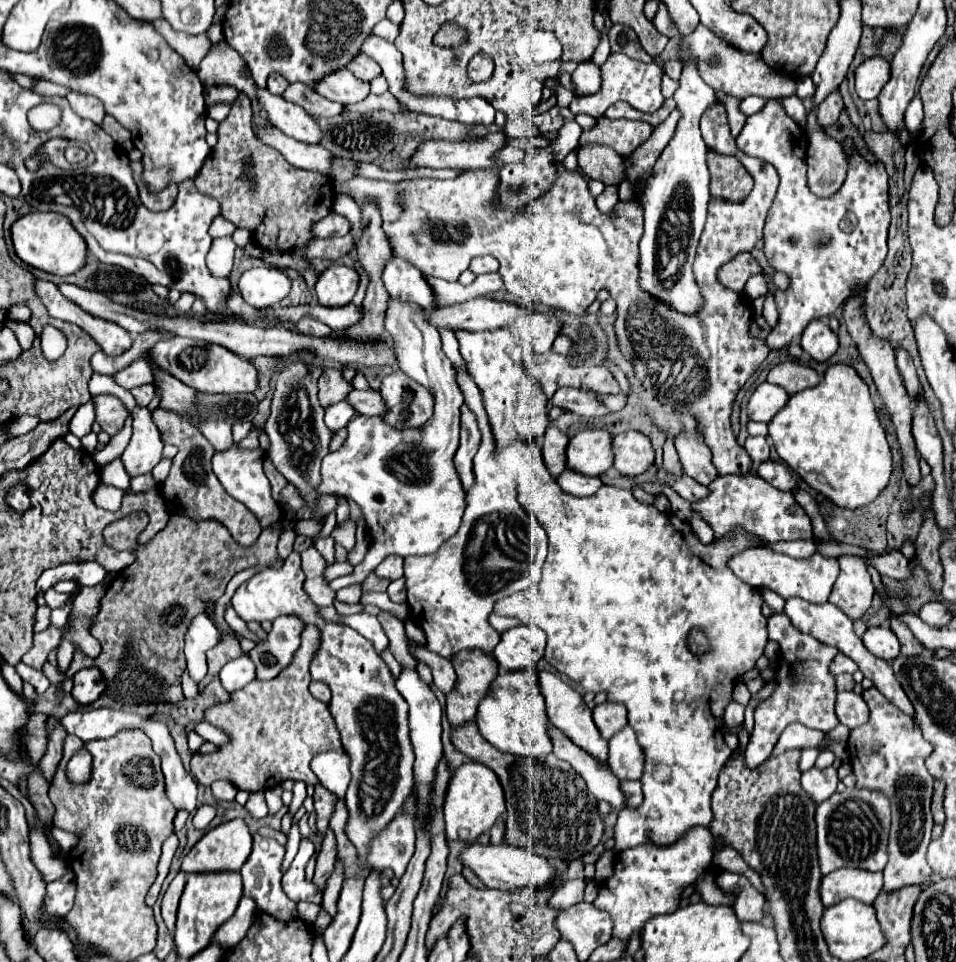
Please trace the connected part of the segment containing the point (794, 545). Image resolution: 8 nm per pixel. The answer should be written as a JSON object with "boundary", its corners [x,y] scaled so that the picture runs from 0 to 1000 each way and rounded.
{"boundary":[[[842,560],[811,562],[811,564],[804,564],[804,571],[813,573],[813,575],[821,575],[821,577],[832,579],[832,581],[846,581],[855,573],[855,564],[846,564]]]}

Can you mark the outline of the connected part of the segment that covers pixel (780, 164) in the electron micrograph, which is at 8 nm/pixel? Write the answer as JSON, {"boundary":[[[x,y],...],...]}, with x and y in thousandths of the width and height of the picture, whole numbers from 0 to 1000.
{"boundary":[[[819,101],[804,103],[794,117],[781,122],[781,128],[779,128],[777,136],[773,138],[773,142],[771,142],[769,147],[771,147],[771,153],[773,153],[777,159],[806,169],[806,172],[815,178],[815,184],[819,184],[819,194],[815,196],[815,203],[811,205],[809,215],[804,217],[804,223],[802,223],[802,230],[800,230],[800,238],[798,238],[798,263],[800,263],[804,275],[806,275],[811,282],[819,282],[819,284],[825,288],[825,298],[823,298],[823,300],[813,300],[813,302],[809,302],[809,309],[811,309],[811,315],[813,315],[813,323],[815,323],[815,332],[813,332],[813,338],[809,340],[809,344],[806,344],[806,346],[802,348],[802,352],[800,352],[800,359],[802,359],[806,365],[809,365],[809,363],[819,363],[823,357],[827,357],[829,350],[834,350],[834,348],[840,346],[842,338],[844,338],[848,332],[853,332],[853,330],[855,330],[855,332],[865,332],[865,330],[869,330],[869,327],[876,323],[876,319],[880,319],[882,313],[892,305],[892,300],[894,300],[896,296],[905,296],[905,294],[911,290],[911,286],[913,286],[913,284],[922,278],[922,273],[926,271],[926,265],[928,265],[928,238],[930,238],[930,192],[928,192],[928,186],[930,186],[930,184],[928,184],[928,178],[926,178],[926,172],[924,172],[924,169],[919,169],[919,167],[909,169],[909,167],[894,155],[892,144],[890,144],[890,142],[884,142],[884,144],[882,144],[882,157],[884,157],[884,161],[886,161],[886,184],[884,184],[884,190],[880,192],[880,196],[878,196],[876,201],[871,201],[871,203],[867,203],[867,205],[857,205],[857,203],[853,203],[853,201],[846,196],[846,192],[844,192],[844,138],[840,136],[838,130],[834,130],[834,128],[823,120],[823,115],[819,113]]]}

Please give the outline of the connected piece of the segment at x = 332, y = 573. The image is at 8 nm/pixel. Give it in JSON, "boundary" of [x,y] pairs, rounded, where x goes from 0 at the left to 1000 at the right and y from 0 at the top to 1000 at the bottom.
{"boundary":[[[361,583],[343,589],[339,595],[339,599],[342,604],[346,604],[356,599],[364,598],[368,596],[368,594],[369,589],[364,585],[364,583]]]}

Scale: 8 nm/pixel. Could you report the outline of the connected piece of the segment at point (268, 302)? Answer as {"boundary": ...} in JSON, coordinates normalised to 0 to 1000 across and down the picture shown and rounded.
{"boundary":[[[267,278],[252,286],[250,305],[263,319],[286,319],[300,309],[304,292],[286,278]]]}

